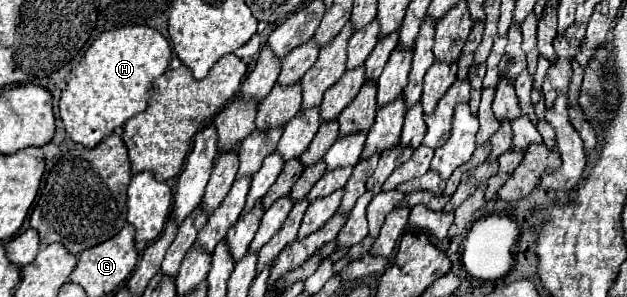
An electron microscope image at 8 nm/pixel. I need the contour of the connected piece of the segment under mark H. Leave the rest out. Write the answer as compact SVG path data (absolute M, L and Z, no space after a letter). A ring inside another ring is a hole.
M128 26L98 36L84 52L78 66L70 72L58 104L64 130L72 142L82 144L84 148L94 148L110 136L116 126L124 126L128 118L146 110L152 80L166 72L168 62L170 44L154 28Z

